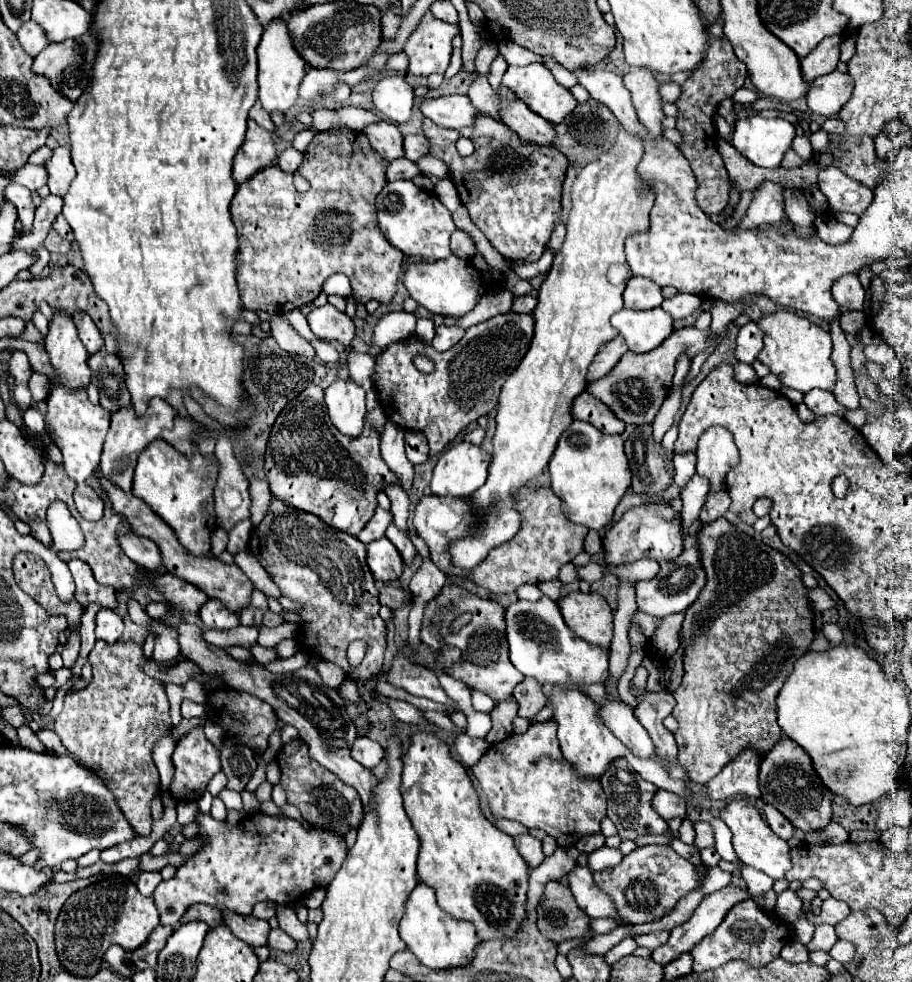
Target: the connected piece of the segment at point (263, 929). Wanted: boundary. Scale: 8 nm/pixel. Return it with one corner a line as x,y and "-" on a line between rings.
223,913
225,917
225,925
245,943
249,943
251,947
257,945
267,945
267,937
269,937
269,923
263,919
255,919
253,915
235,915
235,913

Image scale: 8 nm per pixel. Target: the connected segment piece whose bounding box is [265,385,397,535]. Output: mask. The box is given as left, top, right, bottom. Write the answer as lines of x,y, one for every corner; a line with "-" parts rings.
309,385
293,401
289,401
285,409
279,413
271,429
271,437
267,441
265,477
273,497
281,499
287,505
293,505
299,511
309,511
319,519
323,519
325,523
349,535
357,535
369,523
377,507
377,493
385,489
389,483
397,483
397,475
391,473
385,461
381,459
379,435
371,431
367,425
361,437
357,439
349,439
341,435
327,415
327,409
323,403
323,389
317,385

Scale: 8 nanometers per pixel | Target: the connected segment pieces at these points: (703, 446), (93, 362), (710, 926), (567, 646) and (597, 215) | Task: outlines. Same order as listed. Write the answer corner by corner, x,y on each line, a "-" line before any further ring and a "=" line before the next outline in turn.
709,427
697,445
697,473
711,481
711,493
725,487
727,471
739,461
733,437
723,427
=
99,349
95,355
89,357
89,369
91,369
91,383
99,389
103,409
113,413
121,407
131,405
131,395
125,385
123,363
117,355
=
727,885
715,893
709,893
699,903
693,917
685,925
675,927
671,931
669,941
651,953
651,959
659,965
667,965
681,953
691,951
705,935
709,935
717,929
717,925
723,921
723,917
727,915
727,911
733,905
737,905
739,901
745,901
745,899
755,899
755,897
747,889
733,887
733,885
=
547,595
541,601
517,601
507,607
507,641
511,651
511,663
525,675
537,679
549,687
587,687
591,683
603,683
605,691
619,697
617,685
609,685
609,647
593,645
577,637
563,621
563,615
555,601
=
625,129
619,131
619,137
615,145
603,153
597,161
585,165
575,183
573,183
573,209
567,221
567,235
563,249
555,255
553,265
541,283
539,289
539,303
533,311
535,319
535,335
531,339
531,347
519,367
509,375
509,379
503,385
501,397
499,397
499,413
497,413
497,431
493,437
493,459
489,465
489,477
477,493
473,493
473,507
475,513
483,519
483,525
479,531
471,537
463,537
455,541
449,551
451,559
457,567
473,569
477,567
487,553
509,541
521,527
521,515
513,509
515,499
513,493
525,485
531,477
541,475
541,471
547,467
557,441
561,433
567,429
567,425
573,421
571,417
571,401
585,391
587,385
587,367
591,365
595,353
599,347
613,337
617,337
617,329
609,323
611,315
623,309
623,291
627,281
633,273
629,273
629,265
625,261
625,239
635,231
645,231
649,225
649,209
653,205
653,193
649,193
647,187
643,187
637,179
635,167
643,157
643,141
639,141
635,135
627,133

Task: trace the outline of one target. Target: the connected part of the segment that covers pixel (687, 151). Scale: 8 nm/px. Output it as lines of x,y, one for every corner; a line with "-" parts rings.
713,39
705,61
695,69
691,79
687,79
681,85
681,95
675,101
679,113
677,113
677,131
683,137
683,143
679,145
681,153
693,167
693,175
697,177
697,203
699,207
711,215
711,213
721,213
727,203
729,203
729,177
723,167
723,159
717,151
717,129
713,125
713,115
717,111
717,105
725,99
731,97
737,89
743,87
743,81
747,77
747,67
737,59
733,53
733,47
729,45
727,39

